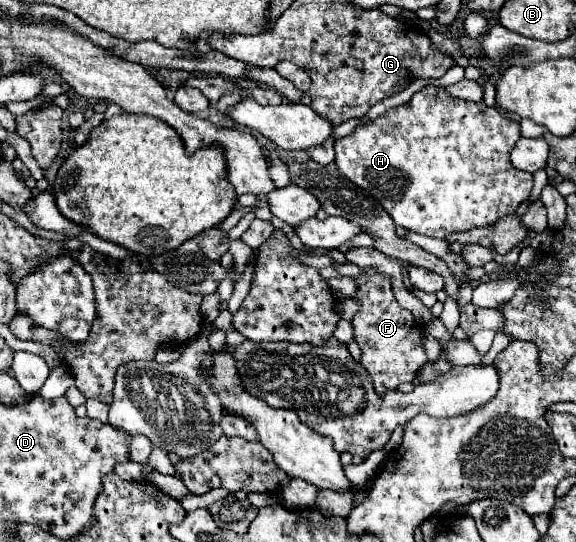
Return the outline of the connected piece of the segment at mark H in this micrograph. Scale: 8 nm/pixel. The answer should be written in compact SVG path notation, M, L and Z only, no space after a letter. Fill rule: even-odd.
M425 86L407 104L389 108L383 116L359 126L353 134L335 140L335 164L353 184L383 204L397 226L443 240L453 232L489 226L513 214L529 198L533 174L517 170L509 160L519 138L519 124L485 106L485 102L453 98L443 86Z

